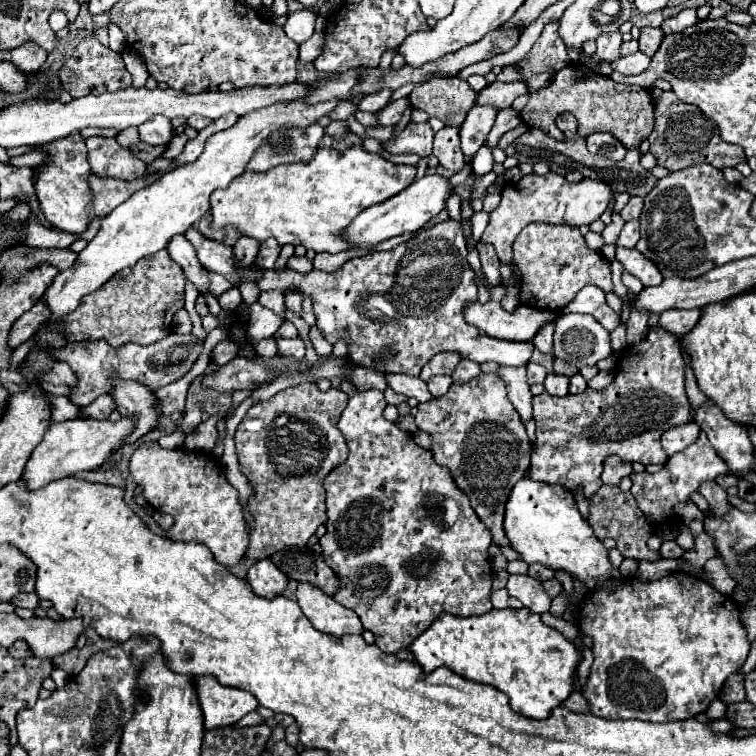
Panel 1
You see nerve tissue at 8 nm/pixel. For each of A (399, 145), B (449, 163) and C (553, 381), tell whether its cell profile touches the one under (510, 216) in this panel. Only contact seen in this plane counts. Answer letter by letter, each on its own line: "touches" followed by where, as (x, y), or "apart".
A: apart
B: apart
C: apart

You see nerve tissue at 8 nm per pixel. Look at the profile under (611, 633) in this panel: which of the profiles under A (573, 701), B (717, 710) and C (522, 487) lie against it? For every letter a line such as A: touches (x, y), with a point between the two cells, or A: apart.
A: touches (585, 699)
B: touches (709, 703)
C: touches (606, 588)

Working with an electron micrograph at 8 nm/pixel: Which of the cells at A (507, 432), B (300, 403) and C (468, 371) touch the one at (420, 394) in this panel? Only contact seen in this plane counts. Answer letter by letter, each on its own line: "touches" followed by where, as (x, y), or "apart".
A: touches (427, 402)
B: apart
C: apart

